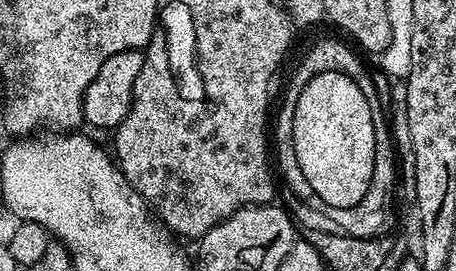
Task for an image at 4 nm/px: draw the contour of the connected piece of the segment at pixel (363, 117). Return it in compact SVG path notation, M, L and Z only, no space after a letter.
M318 70L299 92L293 117L295 156L299 156L303 176L307 176L309 183L317 186L317 194L321 194L325 202L333 202L333 206L349 206L349 202L357 202L357 198L371 188L375 156L375 128L371 124L371 112L375 106L369 101L370 95L365 94L363 88L343 70Z

